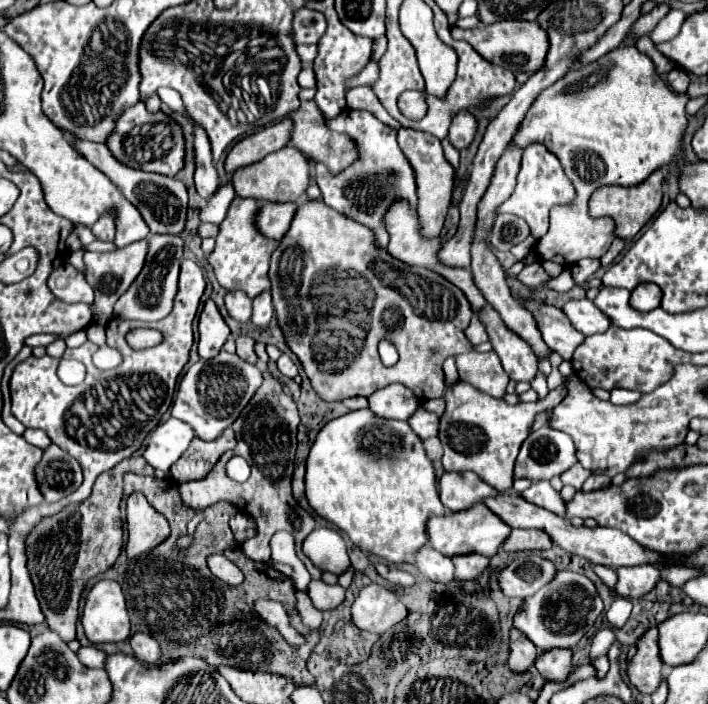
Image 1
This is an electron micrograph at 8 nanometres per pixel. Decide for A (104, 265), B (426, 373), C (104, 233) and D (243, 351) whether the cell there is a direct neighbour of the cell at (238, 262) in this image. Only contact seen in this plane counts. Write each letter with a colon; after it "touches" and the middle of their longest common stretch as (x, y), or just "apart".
A: apart
B: touches (268, 266)
C: apart
D: apart

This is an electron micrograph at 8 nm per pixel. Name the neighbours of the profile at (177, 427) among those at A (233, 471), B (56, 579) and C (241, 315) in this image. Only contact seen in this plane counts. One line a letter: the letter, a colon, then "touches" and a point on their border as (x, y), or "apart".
A: apart
B: touches (147, 461)
C: apart

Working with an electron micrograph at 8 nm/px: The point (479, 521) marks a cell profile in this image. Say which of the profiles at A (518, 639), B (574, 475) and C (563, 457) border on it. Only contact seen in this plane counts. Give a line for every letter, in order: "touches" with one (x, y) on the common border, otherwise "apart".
A: apart
B: apart
C: apart

